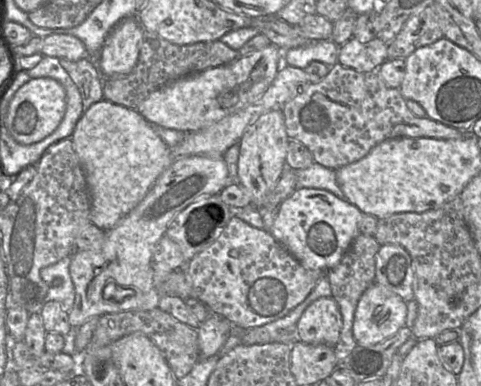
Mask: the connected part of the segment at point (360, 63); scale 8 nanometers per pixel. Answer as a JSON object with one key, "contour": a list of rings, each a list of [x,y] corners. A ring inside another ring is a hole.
{"contour":[[[375,37],[368,42],[351,38],[339,48],[338,63],[357,71],[376,71],[387,59],[388,44]]]}

